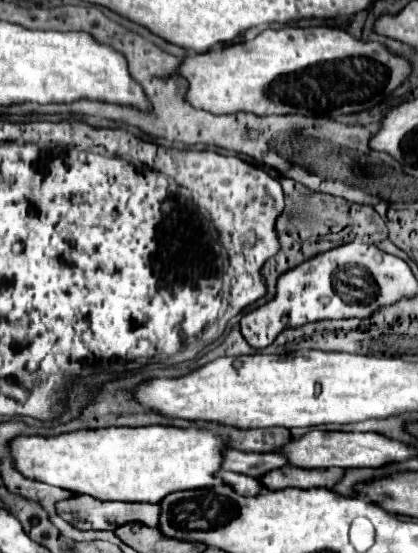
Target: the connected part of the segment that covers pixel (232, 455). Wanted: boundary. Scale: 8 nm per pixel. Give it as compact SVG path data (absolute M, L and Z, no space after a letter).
M228 450L224 458L224 468L232 472L242 472L248 476L266 476L276 468L290 466L288 458L282 452L268 452L268 454L250 454L242 450Z

